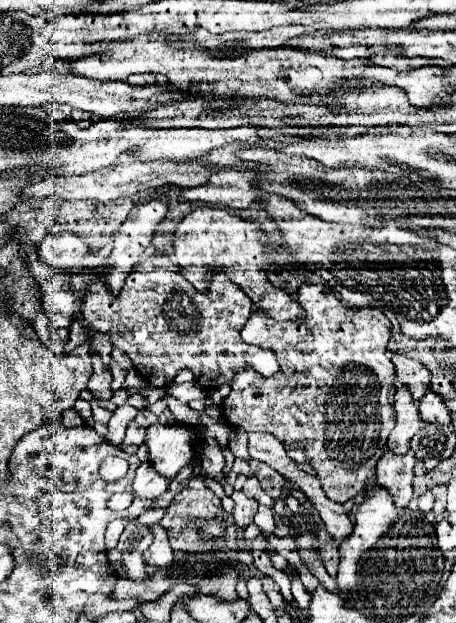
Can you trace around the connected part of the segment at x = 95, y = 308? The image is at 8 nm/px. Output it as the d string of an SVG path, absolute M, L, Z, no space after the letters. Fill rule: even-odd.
M169 269L131 273L119 297L113 297L97 281L81 305L83 319L89 329L109 333L111 343L131 357L133 367L151 387L167 387L181 369L191 369L195 381L203 389L229 383L237 369L245 365L257 369L265 377L277 373L279 363L273 353L247 345L241 339L239 333L253 313L253 303L241 289L235 289L225 273L215 273L211 277L209 293L195 291L181 273L177 273L177 279L173 287ZM183 297L191 301L177 301Z

